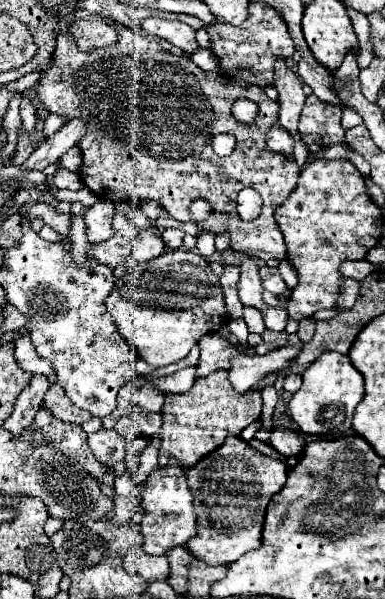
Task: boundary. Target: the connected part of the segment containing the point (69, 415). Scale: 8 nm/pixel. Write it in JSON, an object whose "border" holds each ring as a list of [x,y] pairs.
{"border":[[[53,383],[49,387],[49,391],[45,393],[45,399],[43,399],[45,407],[61,421],[67,421],[67,423],[83,423],[87,419],[91,419],[91,413],[89,411],[83,411],[79,409],[73,401],[69,401],[65,389],[61,389],[61,385]]]}

